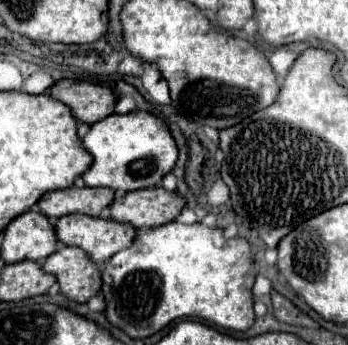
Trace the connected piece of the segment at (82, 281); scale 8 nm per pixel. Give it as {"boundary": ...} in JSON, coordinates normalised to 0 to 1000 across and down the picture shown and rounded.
{"boundary":[[[172,716],[132,745],[121,780],[161,803],[172,849],[213,878],[247,878],[293,826],[287,774],[253,757],[247,733],[218,716]]]}

